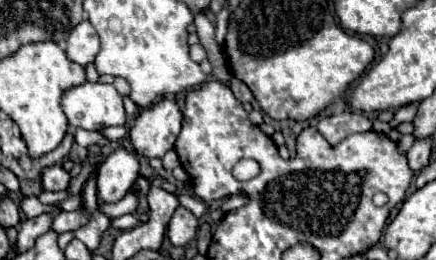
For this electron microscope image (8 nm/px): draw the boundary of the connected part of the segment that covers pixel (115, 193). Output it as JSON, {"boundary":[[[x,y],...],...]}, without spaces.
{"boundary":[[[124,147],[116,149],[98,169],[98,181],[96,181],[98,205],[116,203],[126,193],[130,193],[132,183],[138,177],[138,167],[140,165],[134,151],[128,151]]]}

